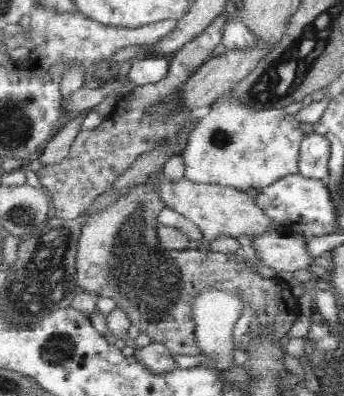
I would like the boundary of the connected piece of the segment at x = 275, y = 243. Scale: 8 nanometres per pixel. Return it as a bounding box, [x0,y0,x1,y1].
[253,234,315,275]

